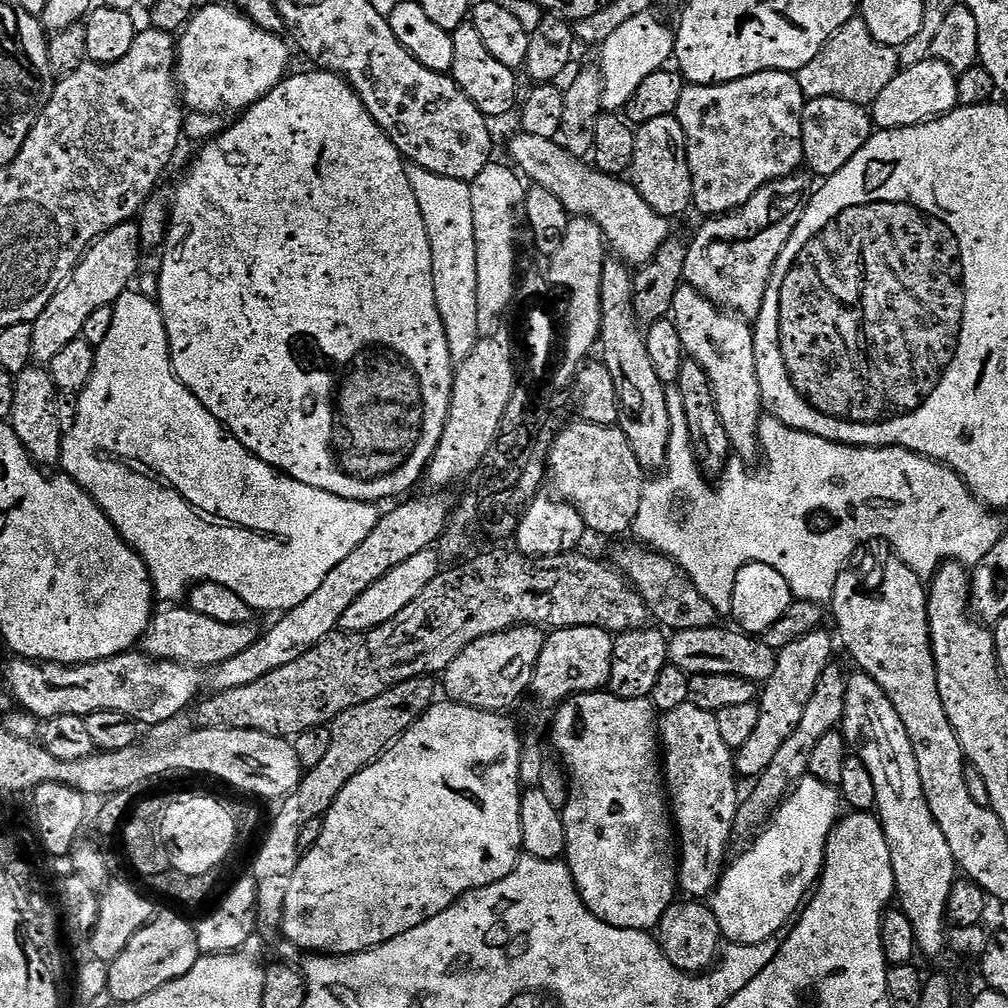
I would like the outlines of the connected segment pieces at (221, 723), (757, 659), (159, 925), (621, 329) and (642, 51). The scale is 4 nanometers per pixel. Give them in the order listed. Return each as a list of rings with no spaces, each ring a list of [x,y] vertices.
[[[509,550],[509,552],[484,552],[481,556],[473,555],[467,562],[461,563],[459,566],[449,567],[452,568],[449,572],[448,569],[441,571],[440,575],[434,577],[430,582],[430,586],[426,586],[426,590],[422,590],[422,594],[418,594],[418,598],[414,598],[414,602],[410,602],[410,606],[406,606],[406,610],[402,610],[394,618],[390,618],[390,622],[386,622],[369,632],[342,632],[337,630],[322,642],[318,642],[314,646],[314,650],[302,654],[302,658],[298,658],[298,662],[290,662],[290,666],[282,666],[279,670],[270,670],[270,674],[266,674],[266,678],[258,678],[258,682],[250,682],[250,686],[238,686],[238,690],[215,692],[208,695],[209,697],[206,700],[201,699],[190,712],[194,722],[193,725],[196,728],[258,730],[262,734],[270,734],[271,736],[295,738],[306,730],[331,725],[332,721],[337,720],[346,710],[350,710],[354,706],[362,706],[362,702],[370,702],[370,698],[378,698],[378,694],[386,694],[386,690],[390,690],[410,678],[418,678],[419,676],[435,677],[437,674],[442,674],[450,666],[450,662],[454,662],[454,658],[458,658],[458,654],[462,654],[462,650],[466,650],[466,646],[470,646],[470,642],[478,642],[478,638],[486,638],[490,634],[505,632],[508,628],[535,626],[541,630],[555,630],[557,628],[573,628],[574,626],[594,626],[613,634],[619,634],[629,632],[635,628],[645,627],[650,620],[648,608],[642,602],[642,598],[635,588],[620,575],[615,567],[609,566],[607,568],[606,565],[599,564],[598,561],[591,560],[588,556],[580,555],[565,554],[563,556],[533,558],[522,556],[515,550]]]
[[[720,627],[672,632],[668,642],[669,665],[687,672],[689,677],[732,675],[734,678],[746,679],[754,685],[763,686],[774,673],[778,652],[764,644],[763,639],[755,635],[733,630],[731,627],[730,629]]]
[[[163,912],[153,916],[152,921],[146,926],[142,926],[142,930],[138,930],[138,934],[134,934],[134,938],[130,938],[126,950],[122,950],[122,954],[118,954],[118,958],[114,958],[114,962],[108,965],[107,999],[117,1000],[120,1006],[138,1002],[142,998],[154,994],[154,990],[185,976],[194,966],[194,962],[200,960],[202,954],[198,950],[198,938],[193,921],[183,920],[176,912]]]
[[[605,259],[600,287],[598,348],[604,351],[602,363],[610,370],[610,378],[614,378],[614,390],[618,392],[618,427],[626,434],[640,467],[645,473],[656,474],[663,469],[668,457],[672,417],[666,406],[666,385],[660,381],[658,374],[654,374],[650,354],[646,354],[644,332],[632,309],[632,277],[633,273],[619,259]]]
[[[644,12],[627,20],[600,46],[598,70],[604,80],[603,109],[607,113],[621,111],[643,79],[661,71],[675,55],[675,33],[652,12]]]

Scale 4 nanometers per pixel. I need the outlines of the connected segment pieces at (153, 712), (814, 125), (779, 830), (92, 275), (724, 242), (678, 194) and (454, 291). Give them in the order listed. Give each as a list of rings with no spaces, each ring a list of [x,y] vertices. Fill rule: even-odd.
[[[140,650],[123,652],[98,662],[89,664],[41,664],[35,660],[12,658],[8,664],[6,683],[13,701],[25,708],[29,717],[37,721],[53,720],[66,714],[89,716],[106,710],[114,710],[114,714],[126,714],[126,718],[136,721],[137,725],[155,726],[167,720],[177,719],[180,711],[191,709],[201,695],[200,687],[205,687],[206,680],[201,669],[191,664],[179,664],[173,660],[155,660],[154,657]]]
[[[818,98],[808,100],[802,114],[802,142],[804,143],[804,164],[813,177],[833,176],[871,138],[874,125],[869,109],[862,104],[846,102],[842,98]]]
[[[803,776],[789,791],[785,801],[772,813],[766,827],[756,840],[736,861],[727,865],[715,892],[710,897],[710,907],[716,915],[720,935],[734,944],[757,944],[766,942],[786,923],[789,912],[796,901],[803,899],[807,891],[813,890],[824,870],[824,851],[828,836],[837,820],[841,819],[842,797],[833,785],[818,782],[813,776]]]
[[[136,222],[114,226],[114,230],[92,243],[81,258],[80,265],[72,271],[71,278],[61,286],[58,294],[54,294],[54,298],[50,298],[46,310],[42,310],[42,314],[38,314],[38,318],[31,323],[34,330],[32,359],[37,365],[51,365],[65,346],[83,337],[86,322],[94,310],[115,304],[119,296],[129,291],[131,284],[128,283],[140,268],[140,252],[140,226]]]
[[[804,174],[778,178],[762,186],[750,202],[735,212],[705,219],[692,244],[687,245],[683,283],[700,292],[717,308],[739,314],[745,321],[755,322],[762,310],[774,266],[786,242],[790,242],[790,234],[794,234],[794,226],[798,226],[804,207],[808,205],[810,187],[807,179],[809,177]]]
[[[675,115],[666,118],[654,118],[654,122],[646,122],[635,129],[634,156],[630,169],[630,183],[638,190],[642,199],[651,206],[659,216],[675,218],[683,214],[692,203],[692,175],[686,150],[686,138],[682,126]]]
[[[409,163],[407,170],[410,186],[414,186],[414,198],[418,198],[418,206],[422,210],[422,218],[426,222],[426,234],[430,238],[434,298],[438,306],[438,314],[442,318],[449,352],[453,361],[459,362],[472,353],[476,341],[481,339],[478,330],[478,258],[476,257],[476,243],[474,242],[472,190],[465,181],[442,178],[442,174],[434,174],[430,170],[418,167],[417,164]]]

